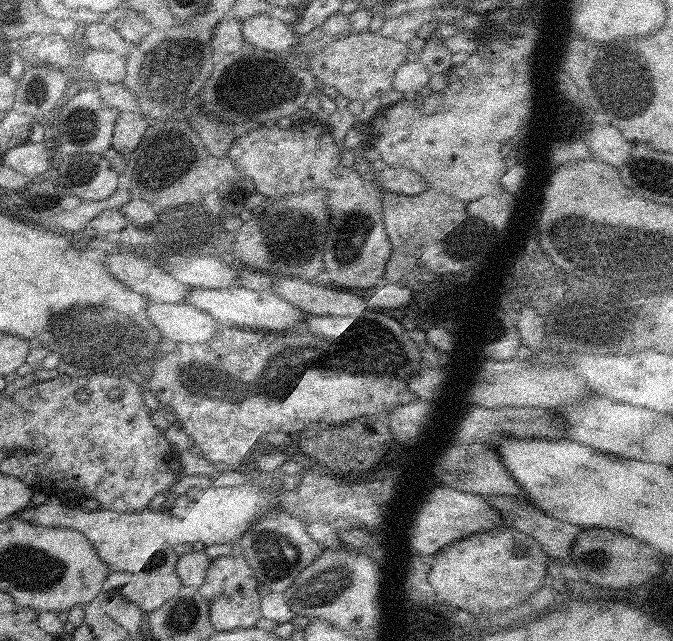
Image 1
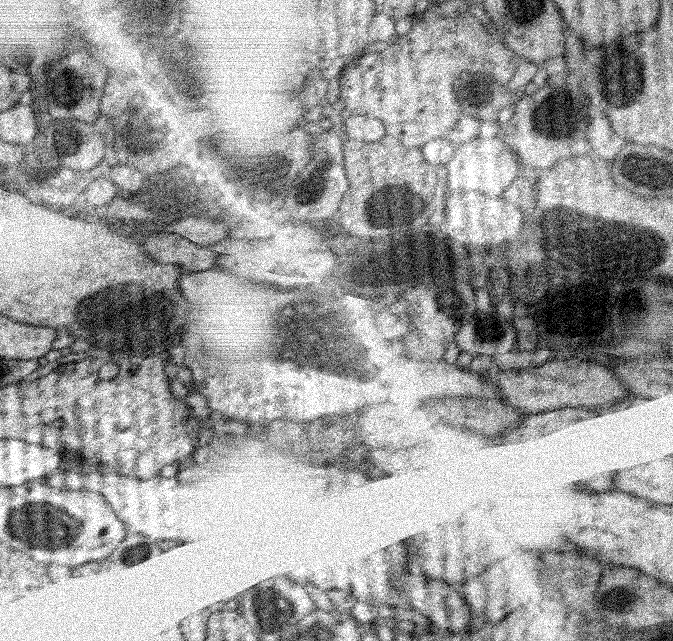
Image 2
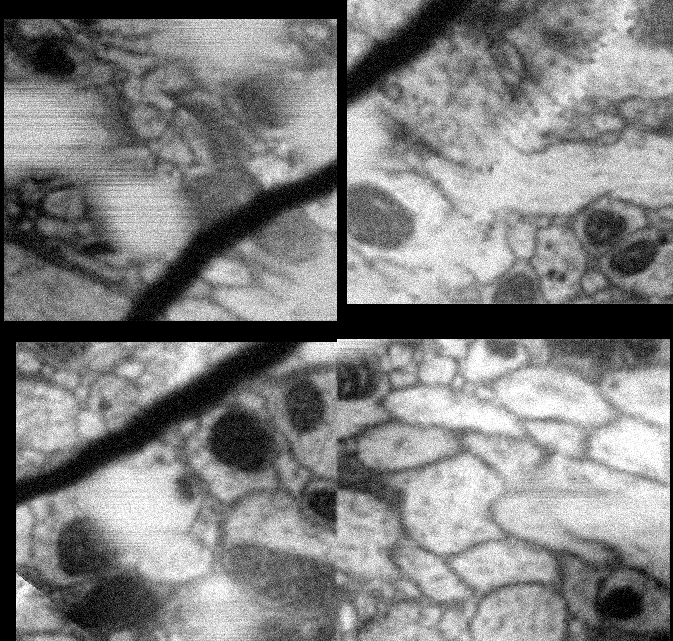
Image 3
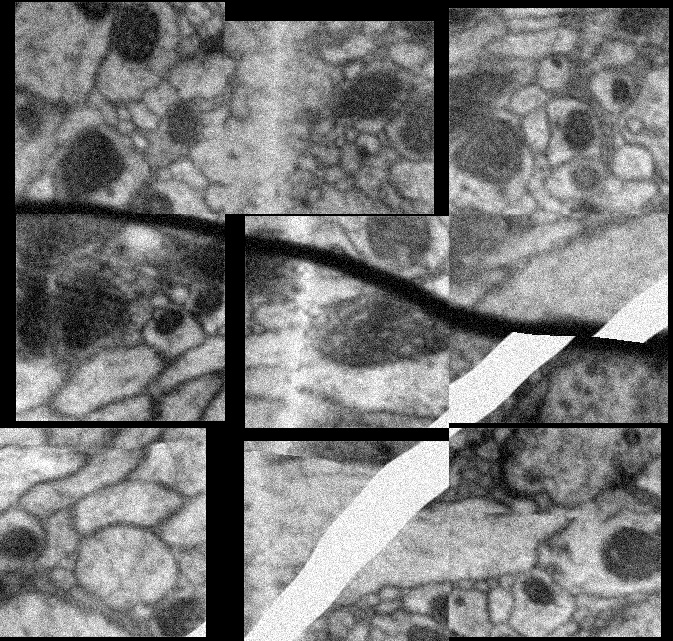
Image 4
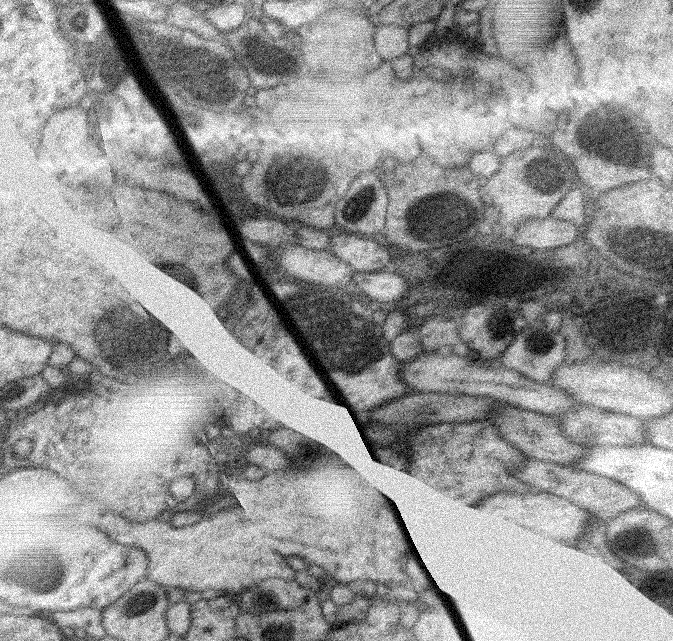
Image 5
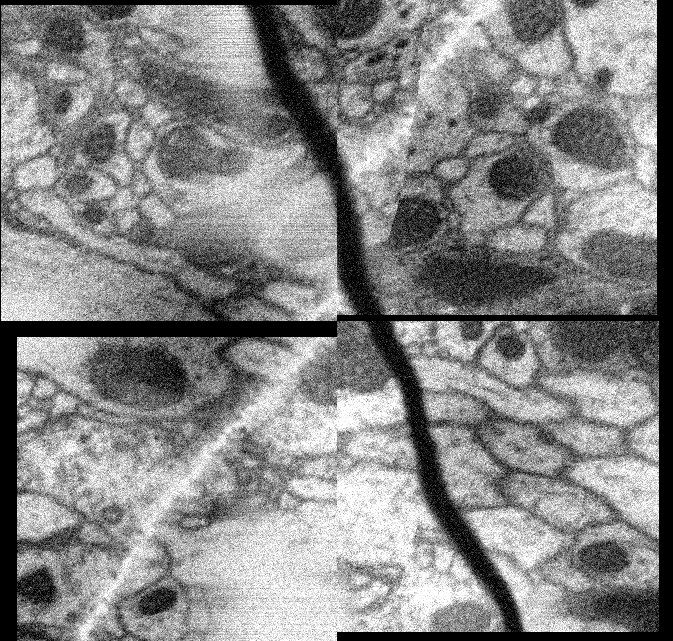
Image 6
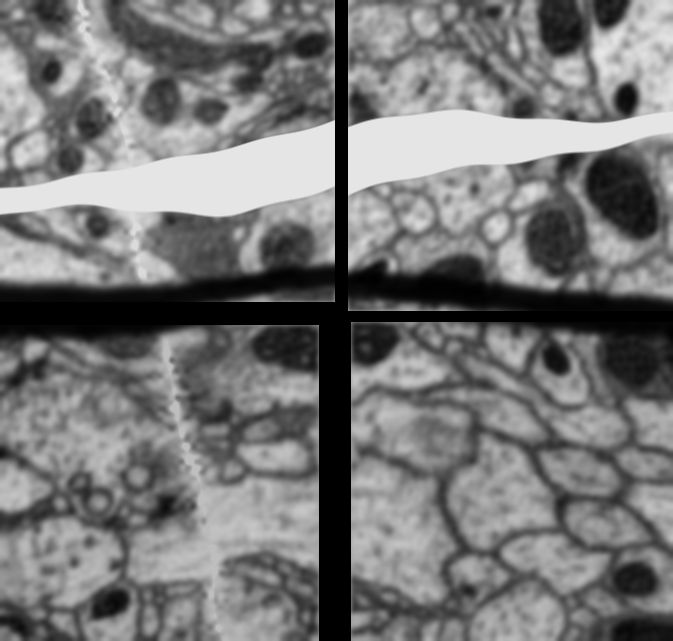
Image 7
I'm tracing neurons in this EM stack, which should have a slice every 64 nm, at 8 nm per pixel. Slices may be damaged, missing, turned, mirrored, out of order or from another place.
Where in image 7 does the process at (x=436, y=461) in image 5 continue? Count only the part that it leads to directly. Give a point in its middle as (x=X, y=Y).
(x=504, y=492)

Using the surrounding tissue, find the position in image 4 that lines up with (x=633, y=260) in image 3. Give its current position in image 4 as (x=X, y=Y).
(x=422, y=639)

